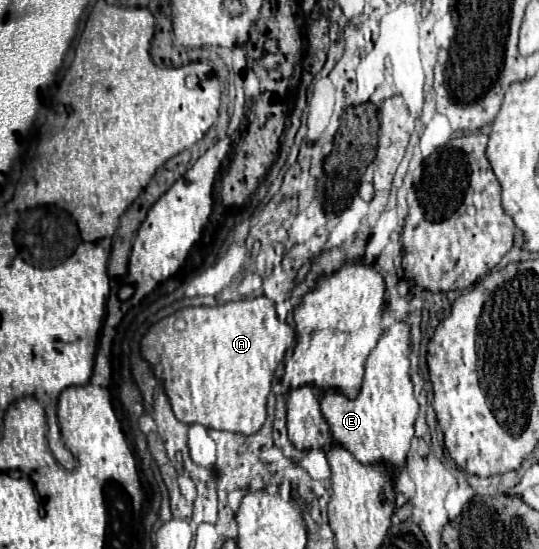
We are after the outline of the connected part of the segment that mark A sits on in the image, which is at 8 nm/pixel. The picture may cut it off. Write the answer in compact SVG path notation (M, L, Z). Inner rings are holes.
M247 298L219 306L193 306L177 310L175 314L153 324L141 340L141 356L153 368L153 376L165 386L173 414L179 422L201 424L211 430L225 430L233 434L257 434L267 416L267 398L277 364L283 361L285 350L295 342L291 326L281 322L275 304L265 298ZM183 318L185 328L177 330L175 320Z

